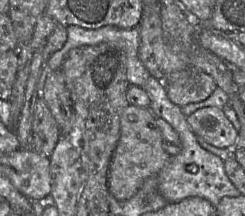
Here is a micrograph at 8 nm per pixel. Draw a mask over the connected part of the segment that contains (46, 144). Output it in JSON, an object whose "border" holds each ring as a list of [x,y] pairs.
{"border":[[[40,97],[34,112],[31,143],[28,149],[37,151],[49,158],[58,143],[60,135],[61,130],[55,118],[46,102]]]}

